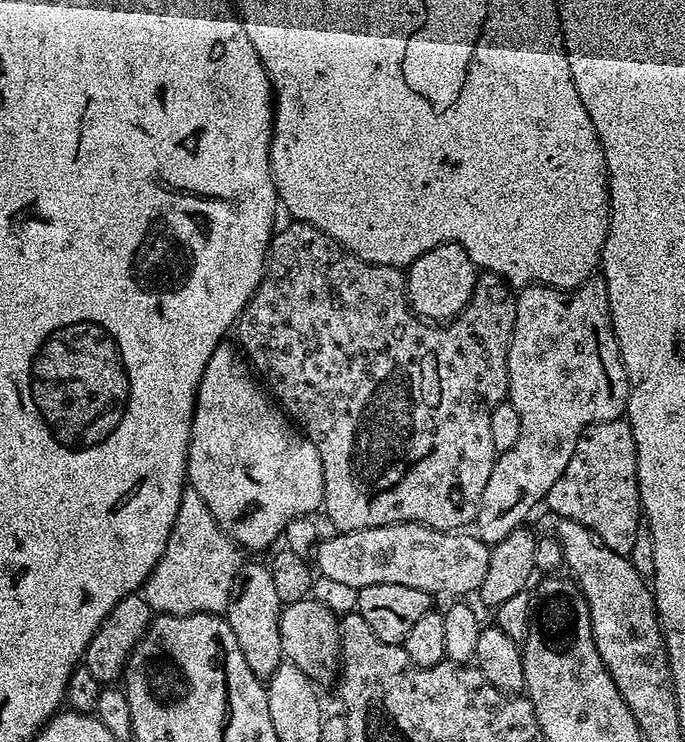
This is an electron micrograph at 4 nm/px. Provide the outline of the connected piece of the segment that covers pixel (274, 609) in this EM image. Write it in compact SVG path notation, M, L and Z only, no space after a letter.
M245 563L239 569L232 585L226 619L230 630L234 630L234 638L238 638L238 647L246 657L246 666L250 666L252 673L261 678L272 677L280 664L285 661L280 633L281 607L271 567L267 563L248 565Z

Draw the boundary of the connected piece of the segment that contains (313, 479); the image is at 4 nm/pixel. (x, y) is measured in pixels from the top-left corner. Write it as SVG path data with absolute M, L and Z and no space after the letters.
M221 342L214 354L210 354L210 362L206 362L206 370L196 395L196 409L192 415L186 480L206 502L210 514L229 539L241 549L260 552L267 544L283 537L284 529L292 519L311 517L315 508L319 509L323 505L324 471L322 458L314 442L310 442L273 403L247 359L233 348L228 342Z

